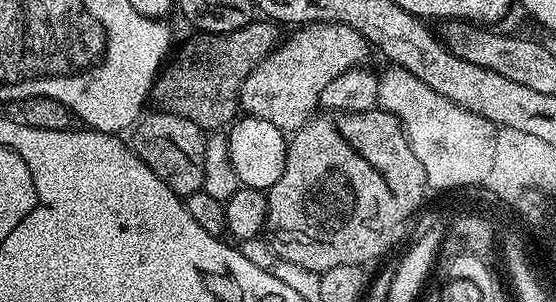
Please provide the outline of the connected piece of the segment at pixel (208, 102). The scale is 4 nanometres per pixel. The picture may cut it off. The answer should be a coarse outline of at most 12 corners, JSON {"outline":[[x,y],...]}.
{"outline":[[253,19],[211,35],[160,72],[160,110],[219,131],[243,80],[281,40]]}

